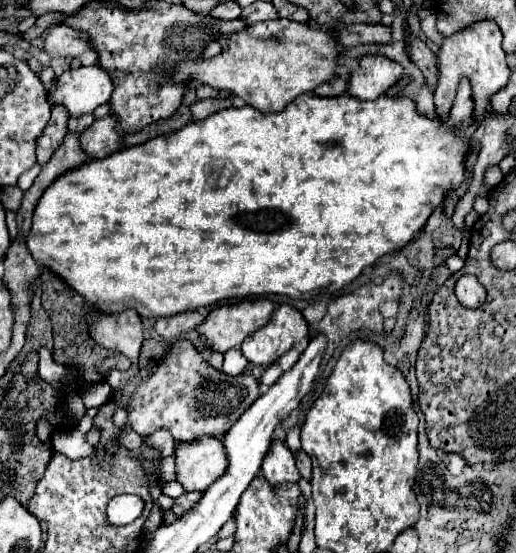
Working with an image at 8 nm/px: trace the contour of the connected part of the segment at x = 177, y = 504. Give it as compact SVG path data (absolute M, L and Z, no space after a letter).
M185 492L183 496L175 498L175 502L171 506L171 512L177 514L177 516L181 516L183 512L187 512L187 508L191 508L191 504L195 504L195 500L199 500L201 494L203 492Z

